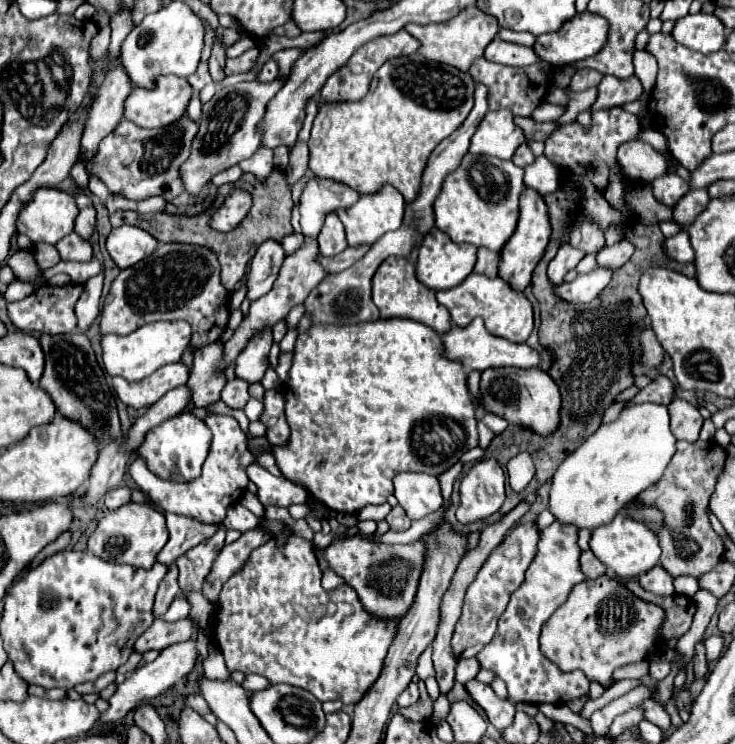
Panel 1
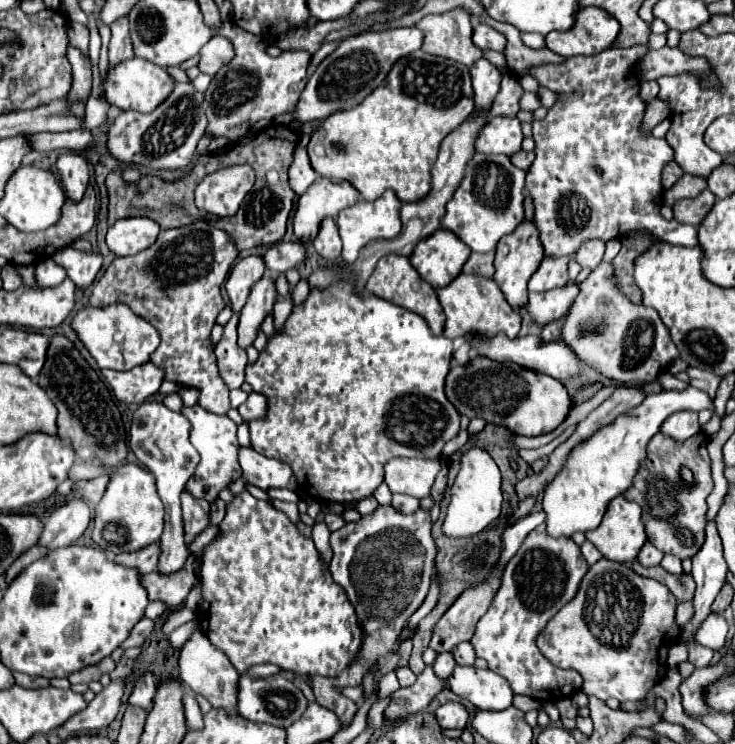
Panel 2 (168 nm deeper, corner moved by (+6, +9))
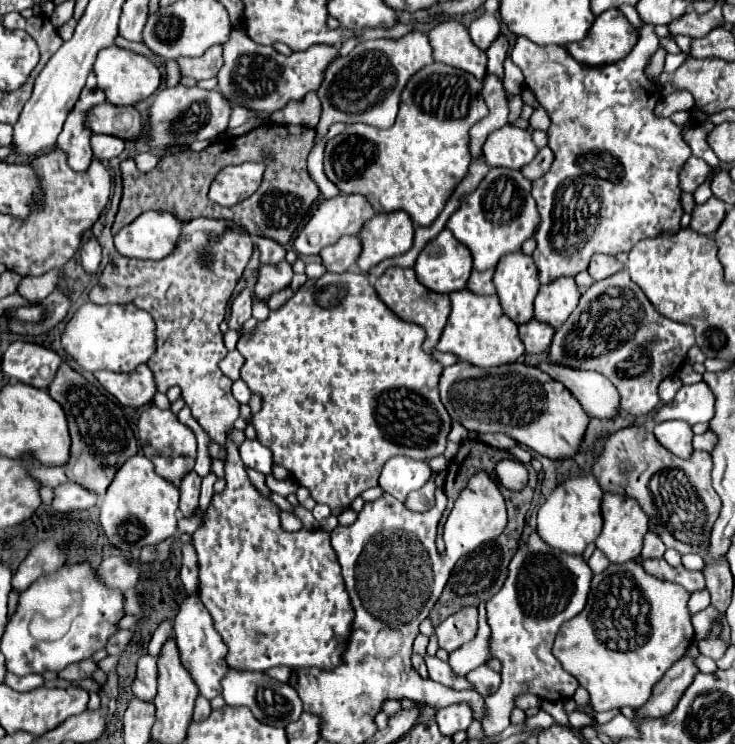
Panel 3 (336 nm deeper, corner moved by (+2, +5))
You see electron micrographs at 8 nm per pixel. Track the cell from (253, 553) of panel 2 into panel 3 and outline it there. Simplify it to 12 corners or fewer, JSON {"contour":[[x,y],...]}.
{"contour":[[227,437],[192,533],[228,667],[340,665],[322,529],[284,531]]}

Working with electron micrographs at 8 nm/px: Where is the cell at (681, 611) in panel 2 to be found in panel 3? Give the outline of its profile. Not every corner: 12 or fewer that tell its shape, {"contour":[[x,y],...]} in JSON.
{"contour":[[706,589],[694,591],[690,597],[690,613],[698,613],[710,605]]}

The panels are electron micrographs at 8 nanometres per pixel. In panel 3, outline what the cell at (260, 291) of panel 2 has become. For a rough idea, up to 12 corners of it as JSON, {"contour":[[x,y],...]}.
{"contour":[[260,263],[254,293],[268,299],[292,281],[292,265]]}

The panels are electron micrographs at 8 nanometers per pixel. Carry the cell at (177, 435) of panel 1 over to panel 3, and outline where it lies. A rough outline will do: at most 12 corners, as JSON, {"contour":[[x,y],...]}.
{"contour":[[146,407],[142,453],[178,485],[194,469],[194,433],[170,409]]}

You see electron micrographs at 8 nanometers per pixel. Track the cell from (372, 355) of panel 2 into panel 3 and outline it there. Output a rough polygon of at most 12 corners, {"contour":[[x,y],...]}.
{"contour":[[308,279],[238,349],[258,441],[350,507],[444,453],[424,329]]}

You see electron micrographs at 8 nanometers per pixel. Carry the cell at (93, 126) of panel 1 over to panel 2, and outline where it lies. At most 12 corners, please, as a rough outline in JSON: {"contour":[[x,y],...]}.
{"contour":[[128,15],[112,23],[110,65],[134,57]]}

